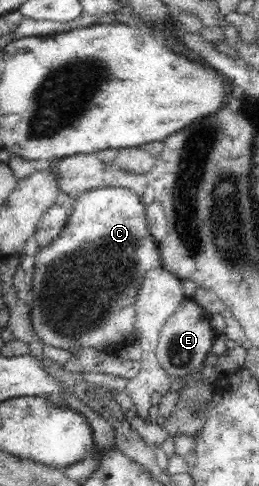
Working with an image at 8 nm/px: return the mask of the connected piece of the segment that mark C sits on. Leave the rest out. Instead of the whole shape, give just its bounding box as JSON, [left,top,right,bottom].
[30,187,162,354]

